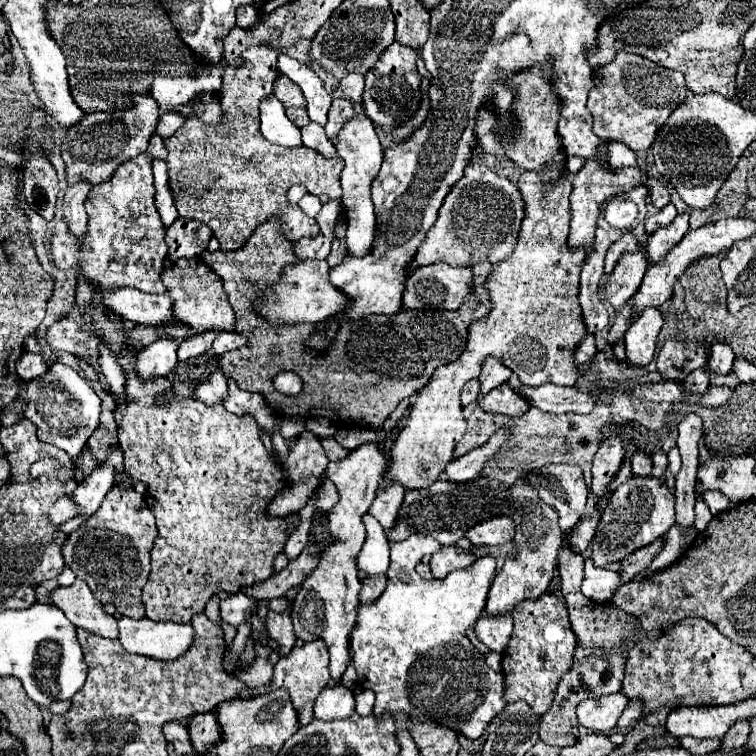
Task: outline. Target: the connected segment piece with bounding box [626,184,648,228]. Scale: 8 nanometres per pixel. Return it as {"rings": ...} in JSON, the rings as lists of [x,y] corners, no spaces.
{"rings":[[[639,184],[626,193],[627,197],[630,200],[632,200],[638,207],[638,216],[636,218],[636,223],[634,223],[633,228],[635,228],[637,224],[645,218],[646,215],[645,197],[647,193],[648,193],[648,189],[644,184]]]}

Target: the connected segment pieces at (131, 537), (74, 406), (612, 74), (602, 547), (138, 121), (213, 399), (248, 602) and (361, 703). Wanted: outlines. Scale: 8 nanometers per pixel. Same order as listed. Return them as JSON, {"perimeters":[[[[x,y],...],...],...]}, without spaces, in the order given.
{"perimeters":[[[[118,475],[114,487],[108,491],[100,509],[84,521],[64,543],[64,563],[78,579],[86,581],[94,597],[100,603],[116,605],[124,617],[144,619],[142,587],[150,573],[150,549],[156,539],[154,515],[150,513],[142,495],[134,493],[132,487],[120,489]]],[[[56,361],[52,367],[36,379],[20,381],[20,397],[24,399],[24,417],[30,419],[36,425],[36,433],[40,441],[46,441],[48,445],[56,445],[58,449],[66,451],[72,459],[76,459],[88,437],[98,427],[100,417],[100,397],[94,393],[94,389],[82,379],[74,369],[66,367],[64,363]]],[[[620,51],[612,63],[596,69],[594,81],[596,81],[596,85],[590,89],[590,97],[588,97],[588,109],[592,111],[592,117],[594,117],[594,127],[592,127],[594,133],[608,141],[622,141],[632,151],[646,151],[654,143],[658,129],[668,121],[670,113],[686,99],[684,75],[680,75],[678,71],[660,67],[660,65],[656,65],[640,55],[628,53],[628,51]]],[[[632,477],[622,483],[610,497],[600,525],[592,541],[592,561],[596,567],[604,567],[610,561],[622,561],[628,553],[646,547],[674,525],[674,493],[662,479],[656,477]]],[[[134,95],[132,103],[136,107],[120,111],[98,111],[86,113],[72,129],[66,129],[66,137],[60,143],[60,155],[66,163],[66,181],[72,185],[76,181],[90,181],[92,185],[108,181],[114,169],[136,157],[148,147],[148,141],[158,125],[158,105],[152,95]]],[[[214,369],[210,381],[200,383],[196,389],[196,399],[204,401],[206,405],[214,405],[220,403],[222,399],[226,399],[228,391],[226,391],[226,377],[222,373],[222,369]]],[[[234,593],[234,595],[230,595],[226,601],[220,601],[220,617],[222,617],[226,623],[238,627],[240,623],[244,623],[244,621],[248,619],[250,611],[252,611],[256,605],[258,605],[256,599],[250,599],[250,597],[246,597],[244,593]]],[[[356,687],[354,697],[356,697],[356,713],[358,715],[366,717],[368,713],[372,713],[372,709],[374,709],[374,693],[370,689]]]]}

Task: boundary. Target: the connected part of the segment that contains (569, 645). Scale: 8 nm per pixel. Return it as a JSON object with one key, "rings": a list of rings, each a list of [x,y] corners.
{"rings":[[[544,593],[536,601],[524,601],[512,611],[514,631],[508,649],[502,655],[502,671],[506,679],[506,701],[524,699],[534,713],[544,715],[556,695],[560,677],[572,667],[576,651],[576,635],[572,633],[564,599]]]}

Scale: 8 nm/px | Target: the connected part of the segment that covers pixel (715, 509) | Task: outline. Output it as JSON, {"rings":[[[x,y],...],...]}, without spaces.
{"rings":[[[710,491],[710,493],[706,493],[706,495],[704,495],[704,501],[706,501],[706,505],[710,507],[712,513],[722,513],[722,511],[728,511],[730,507],[736,505],[734,501],[730,501],[728,497],[724,497],[720,491]]]}

